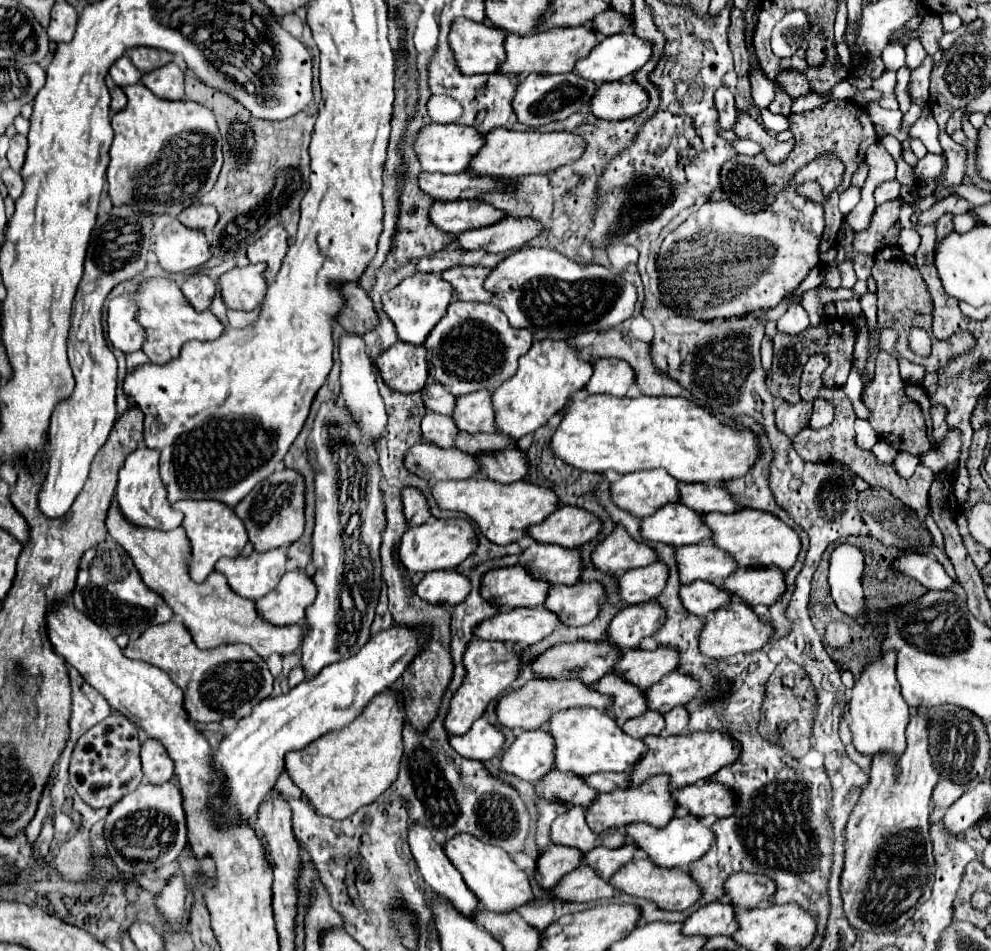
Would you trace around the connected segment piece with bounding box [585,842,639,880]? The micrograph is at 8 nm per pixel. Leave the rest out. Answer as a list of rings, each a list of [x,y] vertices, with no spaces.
[[[627,842],[623,848],[617,848],[617,850],[599,846],[585,854],[585,864],[595,868],[599,872],[599,876],[609,880],[613,876],[613,872],[623,868],[627,862],[631,862],[637,852],[639,852],[639,848],[633,842]]]

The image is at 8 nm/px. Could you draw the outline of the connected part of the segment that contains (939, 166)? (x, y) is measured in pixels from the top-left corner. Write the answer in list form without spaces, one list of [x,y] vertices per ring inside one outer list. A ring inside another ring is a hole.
[[[927,154],[925,158],[919,160],[915,168],[915,180],[919,182],[921,178],[939,178],[945,168],[945,154]]]

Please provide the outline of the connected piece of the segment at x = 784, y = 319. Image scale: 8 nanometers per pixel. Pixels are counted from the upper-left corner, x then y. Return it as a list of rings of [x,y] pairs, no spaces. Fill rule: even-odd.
[[[791,304],[787,312],[777,320],[777,330],[785,334],[801,334],[809,326],[809,316],[799,304]]]

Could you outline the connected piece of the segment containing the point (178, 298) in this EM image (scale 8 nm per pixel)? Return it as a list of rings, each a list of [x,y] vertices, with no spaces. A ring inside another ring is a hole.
[[[153,278],[141,284],[141,292],[135,298],[139,306],[139,322],[147,328],[147,340],[143,352],[153,364],[167,364],[171,358],[179,358],[179,352],[189,340],[215,340],[225,332],[223,322],[211,312],[199,312],[185,300],[179,286],[173,280]]]

